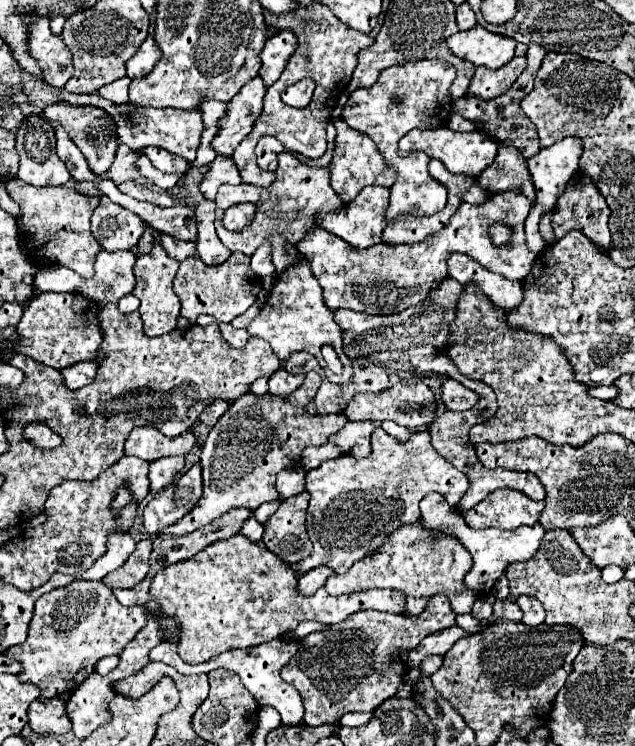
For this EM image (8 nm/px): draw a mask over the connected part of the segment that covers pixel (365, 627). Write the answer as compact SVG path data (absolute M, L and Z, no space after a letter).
M435 594L419 616L389 612L355 612L341 622L341 640L335 652L335 624L331 630L307 636L297 654L281 670L281 678L295 686L303 698L305 724L335 724L347 712L371 712L395 696L401 676L409 670L409 652L431 632L455 626L455 612L447 596Z

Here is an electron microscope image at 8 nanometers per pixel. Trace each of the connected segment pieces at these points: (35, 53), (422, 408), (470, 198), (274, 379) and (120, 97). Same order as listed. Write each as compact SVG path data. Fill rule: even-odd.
M27 14L27 48L35 62L43 68L43 82L61 88L73 72L71 52L63 44L61 36L49 28L49 16Z
M399 382L383 392L377 394L355 394L355 398L347 404L345 414L349 420L359 422L359 420L393 420L399 426L405 426L409 430L427 430L437 416L437 402L435 394L429 386L425 384L405 384Z
M473 184L471 186L471 190L463 196L465 198L465 202L469 202L469 204L485 204L487 200L489 200L489 194L479 186L479 184Z
M279 368L279 372L273 372L273 376L269 378L269 392L277 394L277 396L289 396L295 388L299 388L305 380L305 374L291 374L285 372L285 368Z
M127 76L119 78L117 82L111 82L109 86L103 86L99 90L99 96L109 100L109 102L115 102L115 104L125 104L125 102L129 102L129 98L127 98L129 84L131 84L131 78L127 78Z

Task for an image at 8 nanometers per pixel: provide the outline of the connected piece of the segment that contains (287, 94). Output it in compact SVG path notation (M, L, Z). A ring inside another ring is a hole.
M311 78L299 80L297 84L293 84L291 88L287 88L283 92L283 102L289 106L295 106L295 108L305 108L312 99L315 87L316 84Z

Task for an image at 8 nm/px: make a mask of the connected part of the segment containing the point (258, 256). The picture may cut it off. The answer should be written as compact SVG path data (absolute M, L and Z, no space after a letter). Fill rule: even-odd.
M263 244L255 250L255 254L251 256L251 270L259 276L259 278L265 278L265 276L273 276L275 274L275 266L271 262L271 246L269 244Z

